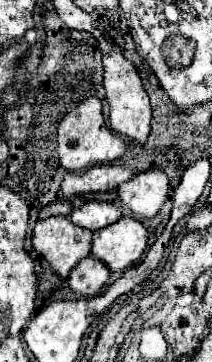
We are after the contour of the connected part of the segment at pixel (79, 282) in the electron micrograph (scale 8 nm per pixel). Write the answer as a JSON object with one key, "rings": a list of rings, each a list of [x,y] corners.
{"rings":[[[83,258],[79,260],[79,264],[73,266],[73,270],[69,272],[69,286],[73,292],[85,294],[85,296],[95,296],[101,292],[101,288],[105,286],[105,282],[109,280],[111,270],[107,270],[107,266],[103,266],[103,262],[99,262],[99,258]]]}

